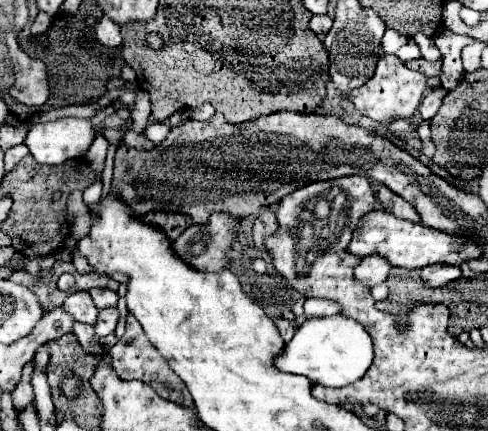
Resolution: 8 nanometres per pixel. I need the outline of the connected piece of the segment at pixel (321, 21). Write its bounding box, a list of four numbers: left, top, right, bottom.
[309,16,333,34]

